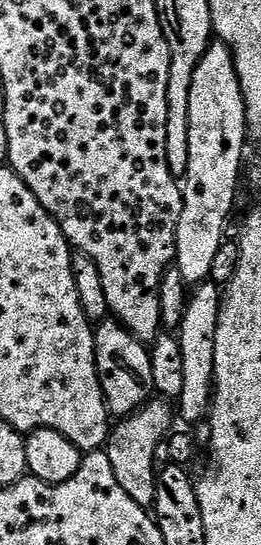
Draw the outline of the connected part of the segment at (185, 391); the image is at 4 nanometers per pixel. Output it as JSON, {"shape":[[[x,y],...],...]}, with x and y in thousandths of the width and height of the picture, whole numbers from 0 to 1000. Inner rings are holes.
{"shape":[[[808,514],[766,519],[728,538],[697,594],[678,607],[693,657],[705,662],[705,710],[693,712],[693,727],[678,734],[678,756],[724,778],[747,778],[774,769],[782,772],[820,732],[831,587],[843,585],[854,539],[816,519]]]}

